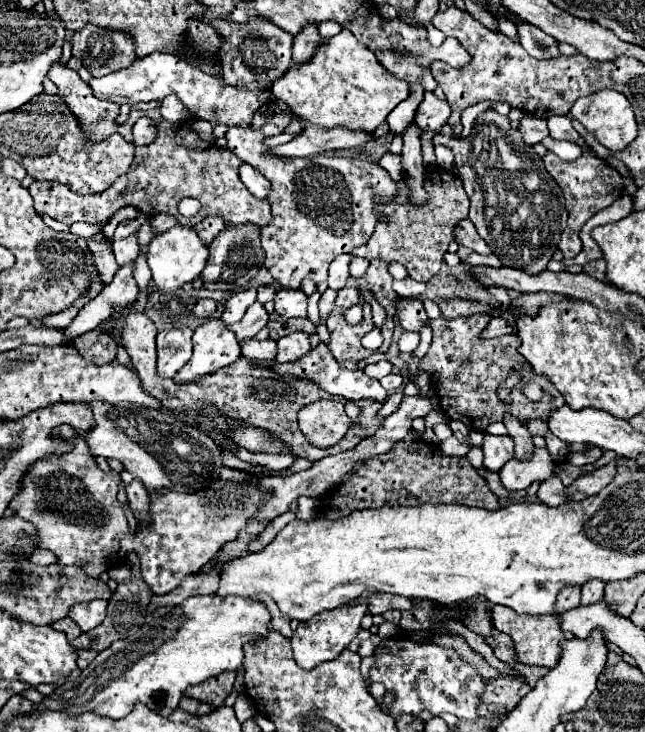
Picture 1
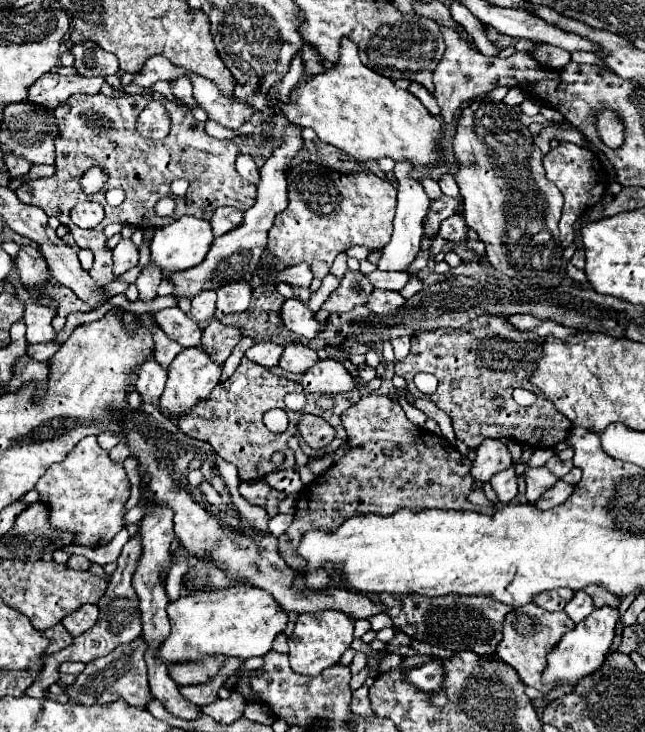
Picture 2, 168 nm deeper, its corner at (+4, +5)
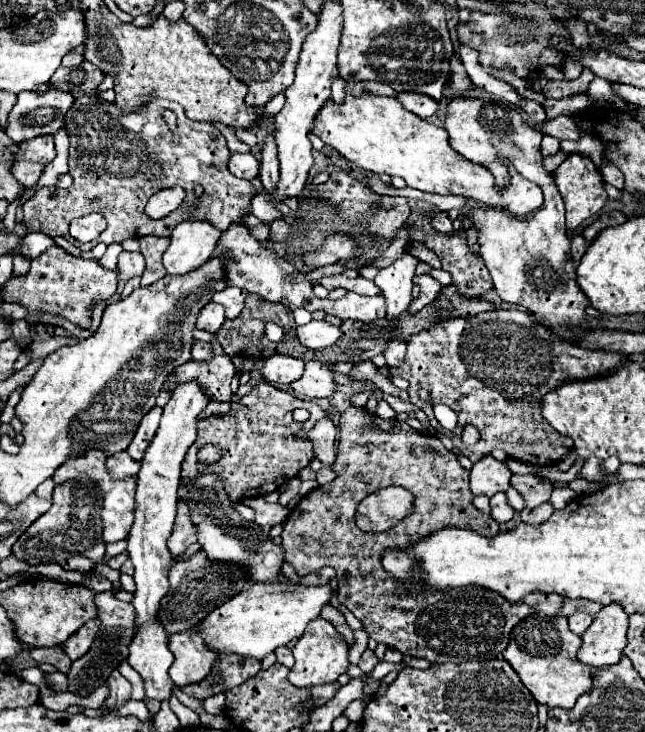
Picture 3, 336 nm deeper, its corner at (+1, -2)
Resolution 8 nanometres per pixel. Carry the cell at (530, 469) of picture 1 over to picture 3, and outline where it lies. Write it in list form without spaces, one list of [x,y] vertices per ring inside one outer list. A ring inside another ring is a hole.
[[[498,492],[490,498],[490,506],[492,506],[492,518],[496,522],[508,522],[514,516],[514,508],[508,504],[506,492]]]

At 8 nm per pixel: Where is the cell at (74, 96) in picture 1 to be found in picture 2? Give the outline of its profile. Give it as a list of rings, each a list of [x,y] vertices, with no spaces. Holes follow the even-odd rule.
[[[72,95],[63,107],[53,111],[57,119],[57,173],[53,177],[35,179],[17,189],[19,201],[41,207],[49,217],[57,217],[65,227],[73,225],[69,211],[79,201],[97,201],[105,207],[105,219],[99,223],[101,227],[109,223],[127,223],[139,229],[159,229],[179,219],[181,215],[209,219],[217,207],[225,205],[247,211],[255,203],[255,185],[245,181],[235,171],[235,159],[239,153],[237,145],[233,141],[219,141],[209,137],[205,133],[205,123],[197,121],[189,107],[177,103],[167,105],[173,119],[169,139],[151,141],[141,137],[137,133],[137,117],[151,99],[155,99],[155,95]],[[93,167],[101,167],[109,179],[99,193],[85,195],[79,179],[87,169]],[[175,179],[187,179],[191,183],[189,191],[185,197],[173,197],[177,207],[171,217],[159,217],[155,213],[155,203],[161,197],[171,197],[169,185]],[[113,187],[121,187],[127,193],[119,207],[109,207],[105,201],[105,191]],[[185,199],[191,199],[195,207],[187,207]]]

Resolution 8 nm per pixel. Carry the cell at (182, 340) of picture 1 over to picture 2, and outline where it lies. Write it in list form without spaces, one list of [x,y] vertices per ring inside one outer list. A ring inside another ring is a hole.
[[[155,359],[147,361],[147,365],[143,365],[143,373],[139,373],[139,395],[141,395],[141,403],[157,403],[163,387],[167,381],[167,371],[163,371]]]

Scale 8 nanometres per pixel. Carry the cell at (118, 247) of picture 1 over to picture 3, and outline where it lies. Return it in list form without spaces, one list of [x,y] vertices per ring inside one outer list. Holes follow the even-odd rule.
[[[122,252],[118,256],[118,284],[117,292],[122,293],[124,284],[130,278],[138,278],[144,272],[144,256],[140,252]]]

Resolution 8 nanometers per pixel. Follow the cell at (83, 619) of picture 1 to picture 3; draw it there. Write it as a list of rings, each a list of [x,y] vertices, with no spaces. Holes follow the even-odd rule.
[[[98,618],[88,620],[78,632],[74,632],[74,634],[62,644],[62,648],[64,648],[64,652],[70,656],[70,660],[78,660],[80,656],[84,656],[84,654],[90,650],[98,628],[100,628],[100,620],[98,620]]]

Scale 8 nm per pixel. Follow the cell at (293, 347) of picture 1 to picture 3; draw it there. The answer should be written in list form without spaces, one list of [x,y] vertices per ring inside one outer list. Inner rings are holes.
[[[310,360],[306,362],[304,374],[300,380],[290,384],[296,394],[302,394],[306,398],[328,398],[334,392],[334,378],[324,362]]]

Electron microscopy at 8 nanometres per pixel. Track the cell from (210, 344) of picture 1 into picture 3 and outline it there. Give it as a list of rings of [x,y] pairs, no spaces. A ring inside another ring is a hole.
[[[188,380],[172,390],[168,404],[164,406],[162,420],[158,432],[146,454],[142,458],[142,468],[136,476],[136,518],[132,530],[128,534],[128,556],[136,568],[134,582],[134,608],[136,608],[136,622],[138,632],[130,644],[128,664],[144,678],[146,696],[152,700],[170,700],[174,692],[174,682],[168,676],[168,668],[172,666],[172,652],[168,648],[168,634],[158,620],[158,608],[162,596],[166,596],[168,584],[168,570],[176,562],[168,548],[170,532],[174,530],[174,520],[178,512],[178,486],[180,486],[180,464],[186,456],[186,450],[196,440],[196,424],[202,410],[208,406],[210,398],[206,396],[204,388],[196,380]]]

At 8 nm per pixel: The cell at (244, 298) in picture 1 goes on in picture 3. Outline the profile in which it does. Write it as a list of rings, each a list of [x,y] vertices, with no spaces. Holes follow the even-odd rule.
[[[228,286],[226,290],[216,292],[212,296],[212,300],[218,302],[218,304],[222,304],[226,308],[226,318],[234,318],[234,316],[238,316],[242,312],[246,296],[248,296],[248,292],[242,292],[242,288]]]

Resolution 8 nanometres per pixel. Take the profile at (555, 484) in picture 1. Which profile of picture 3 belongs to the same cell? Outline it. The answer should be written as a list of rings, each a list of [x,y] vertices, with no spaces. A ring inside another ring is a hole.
[[[514,474],[512,476],[512,486],[524,496],[526,508],[540,506],[542,502],[550,500],[550,494],[554,490],[554,484],[548,478],[540,478],[536,474]]]

